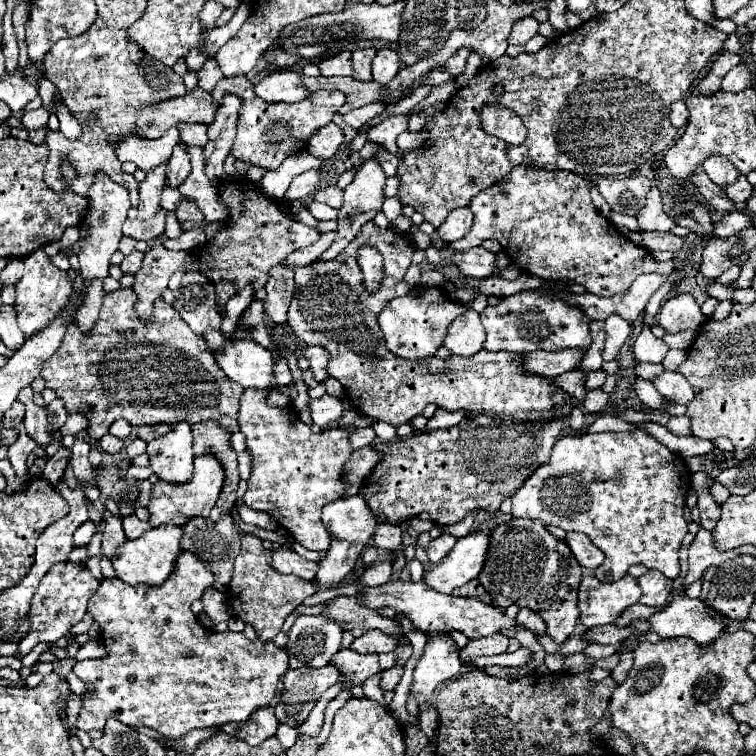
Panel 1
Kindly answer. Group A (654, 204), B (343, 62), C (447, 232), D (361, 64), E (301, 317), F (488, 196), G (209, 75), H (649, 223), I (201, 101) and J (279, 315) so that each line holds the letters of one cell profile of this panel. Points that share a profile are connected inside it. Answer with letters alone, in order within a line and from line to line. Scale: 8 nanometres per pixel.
A H
B
C
D
E
F
G
I
J

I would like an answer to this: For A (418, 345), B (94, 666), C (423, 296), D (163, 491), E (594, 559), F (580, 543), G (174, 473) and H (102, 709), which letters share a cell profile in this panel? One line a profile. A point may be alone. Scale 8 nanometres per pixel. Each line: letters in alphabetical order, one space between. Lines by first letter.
A C
B H
D
E F
G

